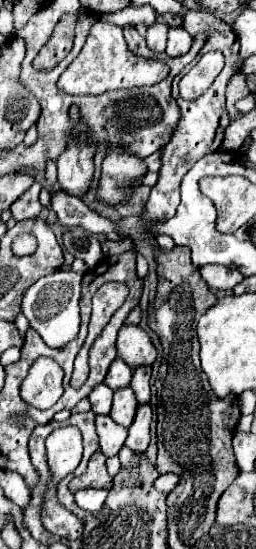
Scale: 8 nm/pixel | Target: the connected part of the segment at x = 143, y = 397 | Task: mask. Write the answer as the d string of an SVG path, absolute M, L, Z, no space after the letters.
M143 366L143 368L135 368L133 370L133 378L131 378L131 390L135 392L139 404L145 404L149 402L149 376L151 376L151 368L149 366Z

